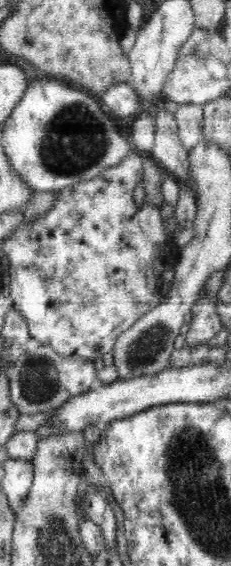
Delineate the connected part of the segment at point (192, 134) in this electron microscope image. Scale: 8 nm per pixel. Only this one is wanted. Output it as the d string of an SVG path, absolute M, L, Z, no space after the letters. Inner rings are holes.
M199 104L177 105L175 112L181 145L189 150L202 144L204 108Z

